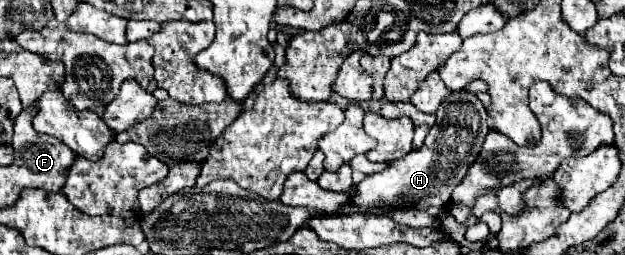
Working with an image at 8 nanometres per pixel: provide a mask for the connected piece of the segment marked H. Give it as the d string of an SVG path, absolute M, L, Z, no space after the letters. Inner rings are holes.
M468 90L450 92L436 110L436 124L430 128L424 146L390 162L386 170L358 182L350 196L350 204L362 208L362 214L374 214L372 210L380 208L388 216L392 210L404 208L444 208L450 202L452 190L462 182L470 164L474 164L482 152L488 132L488 114L482 102Z

